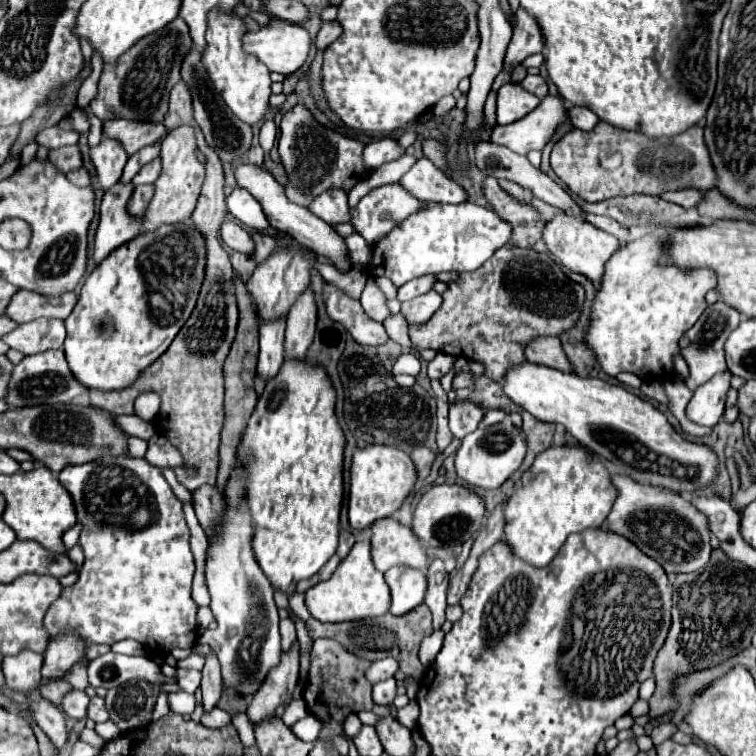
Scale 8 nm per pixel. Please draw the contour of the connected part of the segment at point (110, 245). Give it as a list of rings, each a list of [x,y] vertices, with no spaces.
[[[118,181],[104,193],[104,199],[100,205],[100,225],[98,225],[96,243],[94,243],[96,263],[108,257],[108,253],[114,251],[116,247],[140,235],[142,219],[128,213],[128,201],[132,191],[134,191],[132,183],[124,185],[122,181]]]

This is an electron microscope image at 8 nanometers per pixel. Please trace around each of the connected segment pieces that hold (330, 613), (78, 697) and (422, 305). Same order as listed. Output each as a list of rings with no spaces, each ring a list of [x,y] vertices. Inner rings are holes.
[[[358,541],[354,543],[352,551],[346,559],[340,561],[338,569],[332,573],[330,579],[316,583],[306,591],[306,607],[310,615],[318,621],[358,621],[366,617],[380,617],[390,607],[390,589],[384,581],[384,575],[372,565],[370,557],[370,543]]]
[[[72,691],[64,697],[62,701],[62,707],[64,711],[74,717],[74,719],[84,719],[86,717],[86,707],[88,707],[88,701],[90,697],[84,693],[84,691]]]
[[[430,291],[430,293],[424,293],[422,297],[416,297],[414,301],[402,303],[402,313],[408,317],[408,323],[422,323],[422,321],[428,321],[432,313],[440,309],[440,305],[442,305],[442,295],[436,291]]]

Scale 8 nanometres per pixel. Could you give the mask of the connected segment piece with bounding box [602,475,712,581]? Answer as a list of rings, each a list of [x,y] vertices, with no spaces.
[[[614,475],[612,483],[618,487],[618,499],[604,521],[604,529],[624,535],[634,545],[638,545],[648,557],[658,561],[670,581],[678,573],[690,573],[702,569],[712,553],[708,519],[682,495],[660,491],[658,487],[642,485],[626,475]]]

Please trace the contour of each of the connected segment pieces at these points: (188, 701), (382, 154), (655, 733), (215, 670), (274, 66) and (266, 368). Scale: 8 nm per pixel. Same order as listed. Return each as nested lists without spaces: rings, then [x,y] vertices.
[[[178,691],[178,693],[170,693],[168,695],[168,703],[170,703],[170,709],[174,713],[180,713],[180,715],[190,715],[196,707],[196,699],[192,693],[186,693],[186,691]]]
[[[382,137],[380,141],[372,141],[366,145],[364,149],[364,161],[366,161],[366,167],[372,171],[384,163],[390,163],[390,161],[396,161],[404,155],[404,147],[392,139],[392,137]]]
[[[668,721],[668,723],[660,723],[660,725],[656,725],[656,727],[652,729],[650,737],[652,737],[654,745],[660,745],[660,743],[664,743],[666,739],[670,739],[676,731],[678,731],[678,729],[676,729],[676,725]]]
[[[212,653],[206,655],[206,665],[202,669],[202,703],[204,703],[204,713],[210,713],[218,699],[220,699],[220,691],[222,691],[222,677],[220,677],[220,665],[218,665],[218,657]]]
[[[272,19],[272,25],[250,31],[244,37],[244,49],[256,55],[270,71],[290,75],[298,71],[310,53],[312,39],[300,25]]]
[[[270,319],[260,323],[260,355],[256,371],[266,381],[278,373],[284,361],[284,329],[286,319]]]

